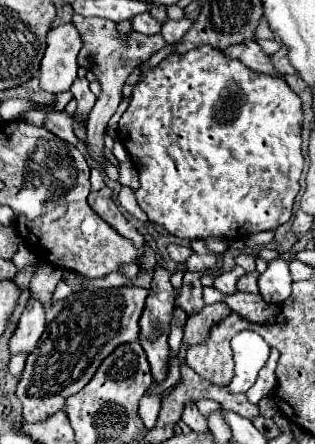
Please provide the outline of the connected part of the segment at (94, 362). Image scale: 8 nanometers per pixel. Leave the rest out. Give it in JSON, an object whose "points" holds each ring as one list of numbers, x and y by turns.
{"points":[[41,263,31,277,31,295,47,303,47,325,35,351,31,351,17,397,23,403,23,419,29,423,47,421,65,407,67,395,77,393,95,375,99,363,121,343,139,337,139,319,145,307,147,289,127,285,119,289,77,291,63,301,51,301,63,271,51,263]]}

